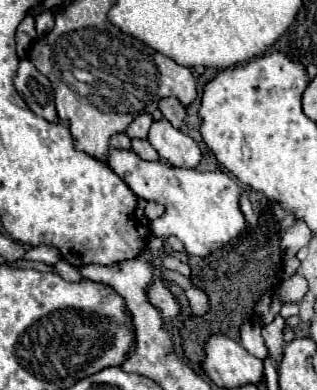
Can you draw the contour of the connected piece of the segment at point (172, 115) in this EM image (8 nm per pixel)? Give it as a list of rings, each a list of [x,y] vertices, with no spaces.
[[[165,97],[165,99],[159,101],[159,109],[161,109],[163,117],[167,121],[171,121],[173,127],[177,127],[177,129],[183,127],[183,121],[187,117],[187,105],[185,103],[181,103],[175,97]]]

